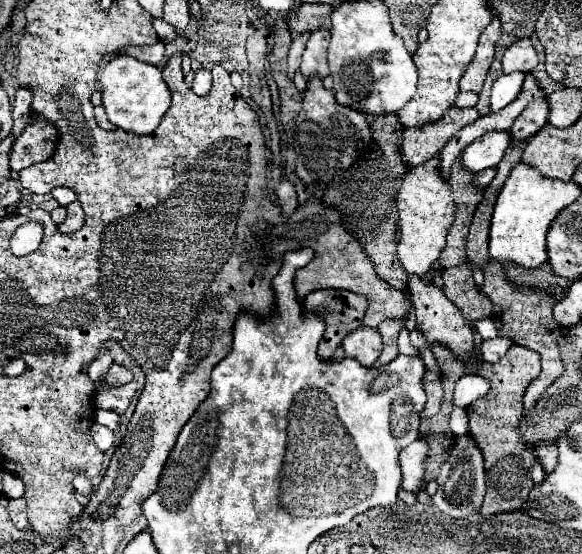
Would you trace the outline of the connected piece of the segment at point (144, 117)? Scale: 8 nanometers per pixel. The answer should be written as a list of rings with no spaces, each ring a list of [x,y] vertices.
[[[115,56],[101,74],[101,94],[103,94],[103,106],[107,112],[107,118],[121,130],[145,136],[151,134],[163,114],[167,112],[167,100],[171,98],[167,84],[161,78],[161,70],[157,66],[139,62],[131,56]]]

